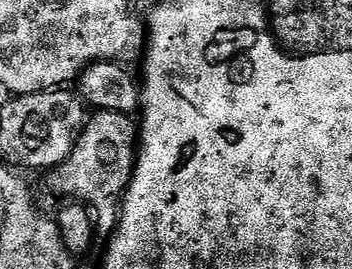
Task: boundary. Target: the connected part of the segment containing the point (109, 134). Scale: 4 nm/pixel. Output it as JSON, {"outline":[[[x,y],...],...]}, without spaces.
{"outline":[[[95,111],[74,143],[72,154],[49,173],[50,188],[56,195],[73,198],[89,209],[99,237],[113,236],[118,227],[122,198],[134,176],[139,147],[140,128],[131,117],[119,112]]]}

